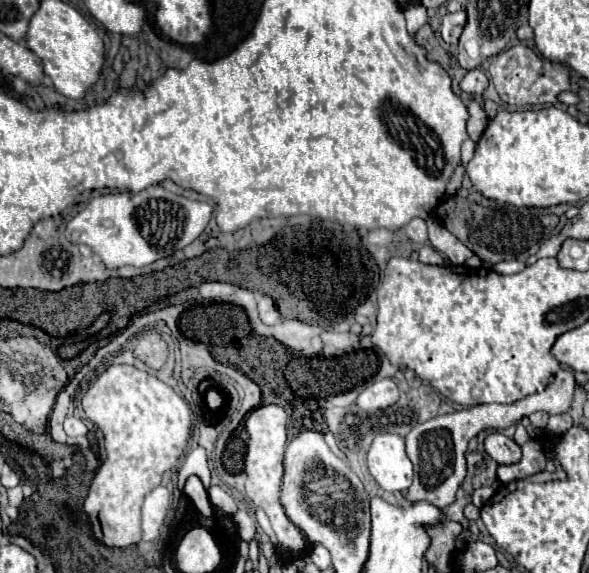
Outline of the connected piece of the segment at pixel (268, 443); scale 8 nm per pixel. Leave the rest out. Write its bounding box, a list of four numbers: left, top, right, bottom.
[244,405,306,555]

